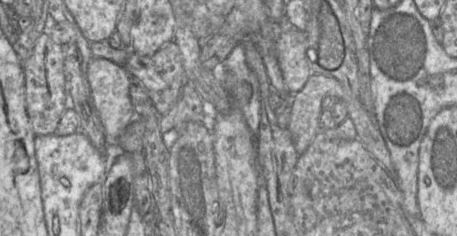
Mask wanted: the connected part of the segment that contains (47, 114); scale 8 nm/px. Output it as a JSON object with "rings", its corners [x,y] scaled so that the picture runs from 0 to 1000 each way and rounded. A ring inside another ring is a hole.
{"rings":[[[103,136],[79,169],[68,233],[50,263],[55,445],[79,576],[120,568],[140,470],[151,453],[140,314],[142,195],[118,178]]]}

